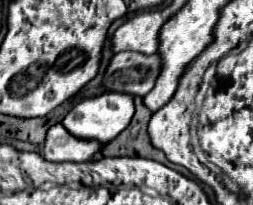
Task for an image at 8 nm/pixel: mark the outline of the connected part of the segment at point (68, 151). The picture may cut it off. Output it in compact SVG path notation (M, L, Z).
M56 123L56 125L52 125L48 129L40 155L46 161L74 161L74 163L82 163L84 159L92 159L94 153L100 147L102 145L96 143L96 141L76 139L60 123Z

